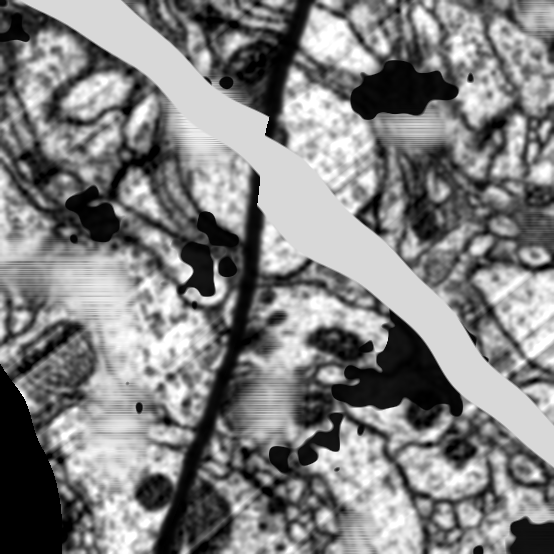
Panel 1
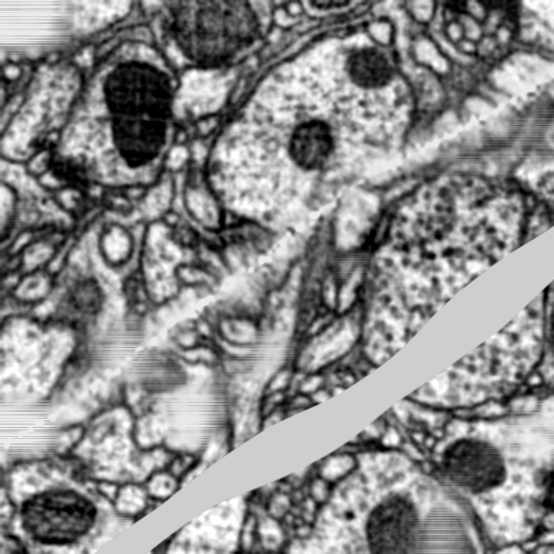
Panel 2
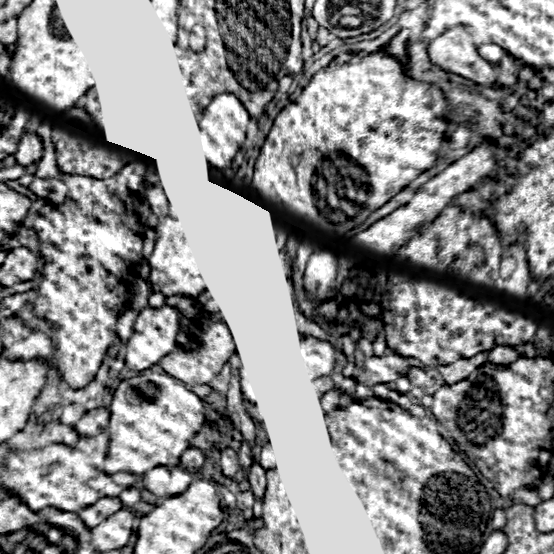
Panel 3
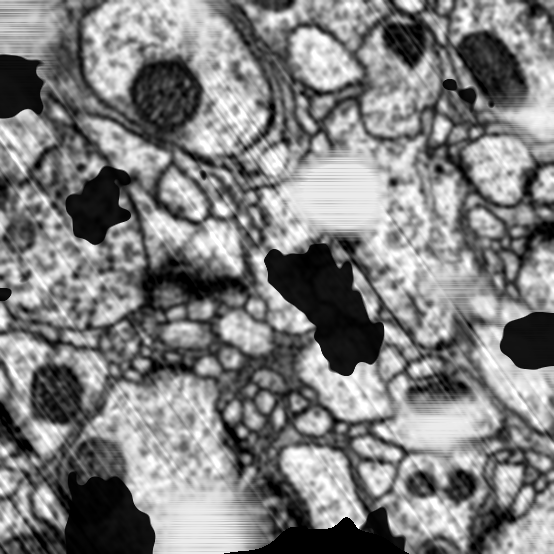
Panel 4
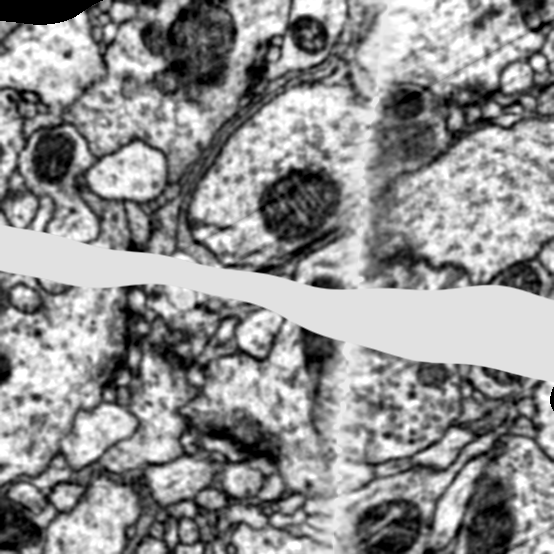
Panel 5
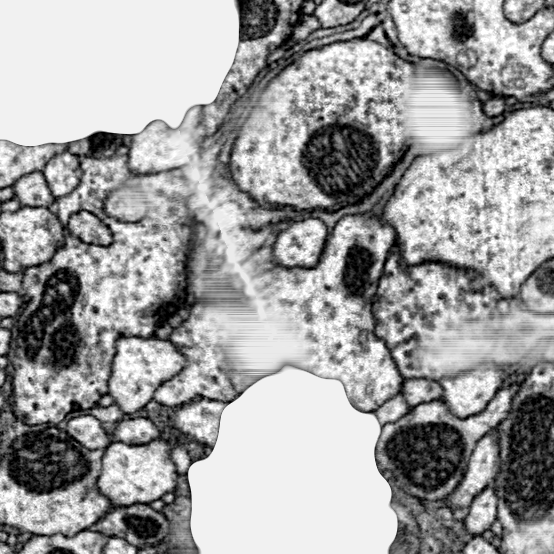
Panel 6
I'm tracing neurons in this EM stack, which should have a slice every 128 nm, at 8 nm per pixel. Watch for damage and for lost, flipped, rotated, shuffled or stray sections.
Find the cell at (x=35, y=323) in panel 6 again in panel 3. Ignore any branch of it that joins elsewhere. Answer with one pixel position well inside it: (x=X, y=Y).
(x=89, y=252)

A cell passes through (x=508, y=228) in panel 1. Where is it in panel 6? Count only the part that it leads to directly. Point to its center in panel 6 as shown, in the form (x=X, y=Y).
(x=4, y=304)

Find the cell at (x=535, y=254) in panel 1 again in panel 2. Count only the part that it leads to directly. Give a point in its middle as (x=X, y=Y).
(x=35, y=287)

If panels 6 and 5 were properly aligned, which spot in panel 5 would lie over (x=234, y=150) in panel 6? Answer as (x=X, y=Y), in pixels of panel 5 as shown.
(x=193, y=208)

